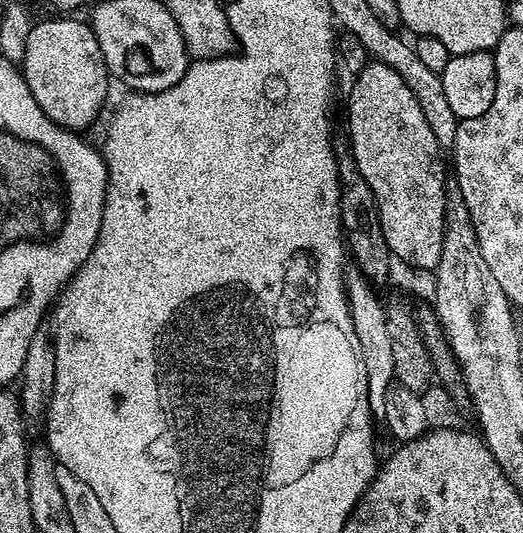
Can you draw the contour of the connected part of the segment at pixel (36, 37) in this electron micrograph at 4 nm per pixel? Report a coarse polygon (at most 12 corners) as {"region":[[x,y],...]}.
{"region":[[77,16],[34,21],[23,61],[35,104],[84,131],[109,94]]}

